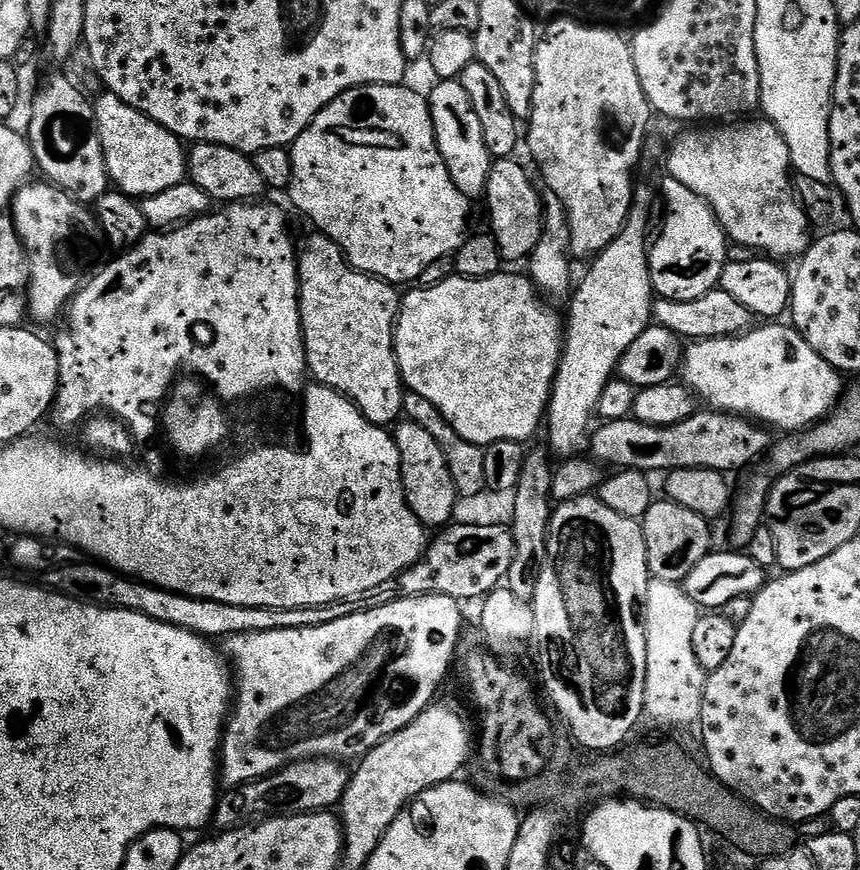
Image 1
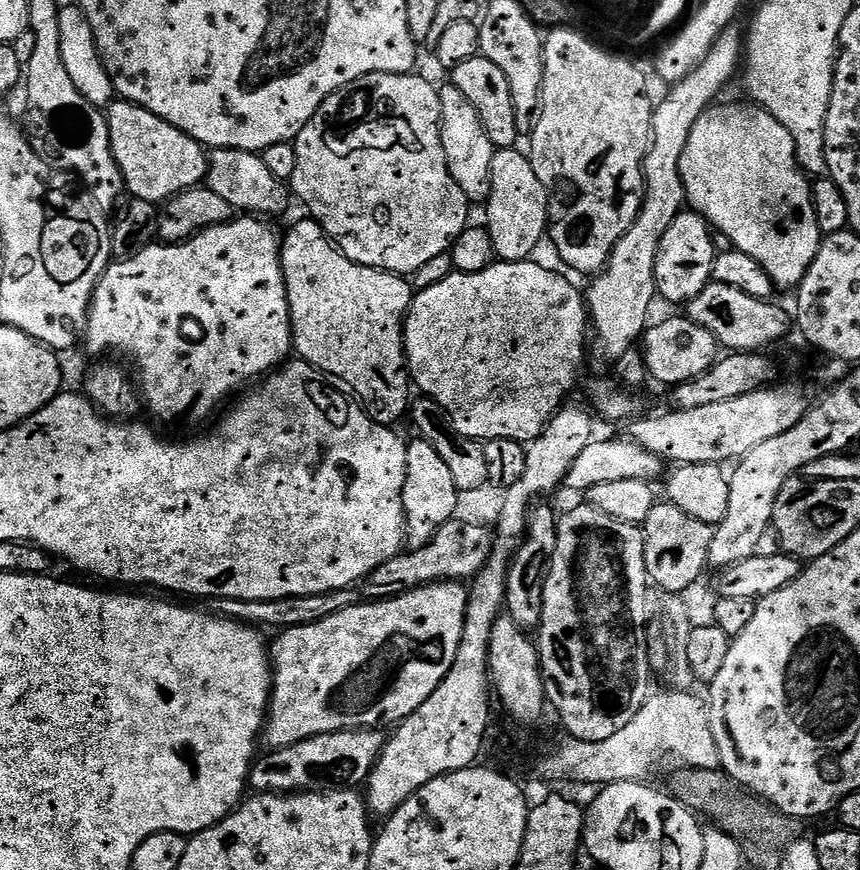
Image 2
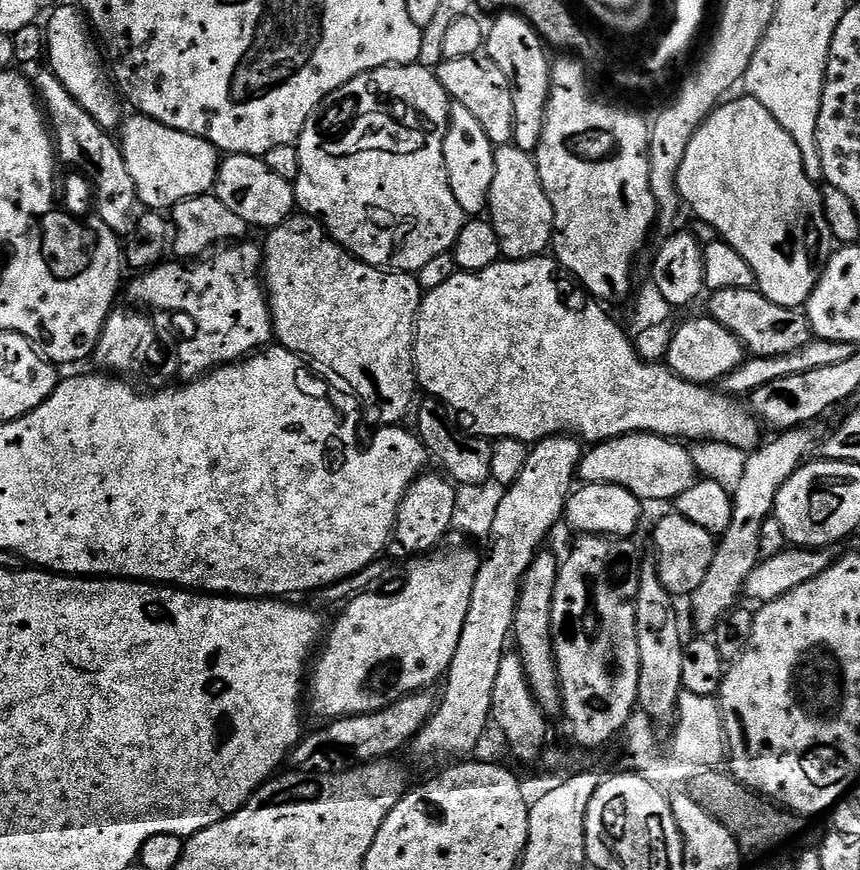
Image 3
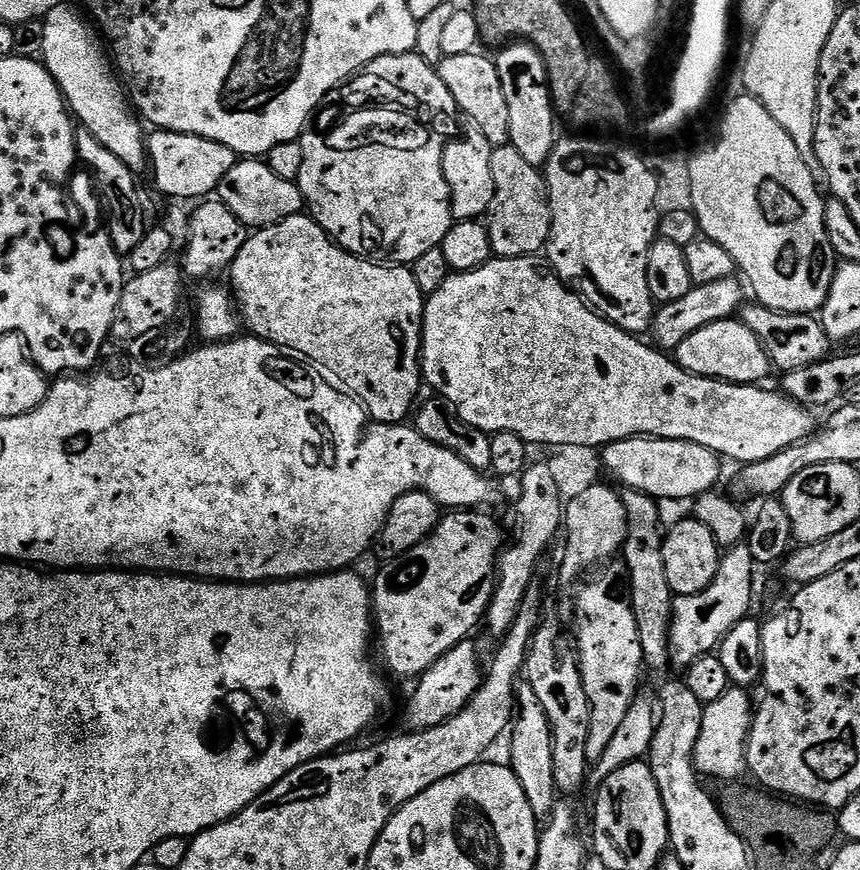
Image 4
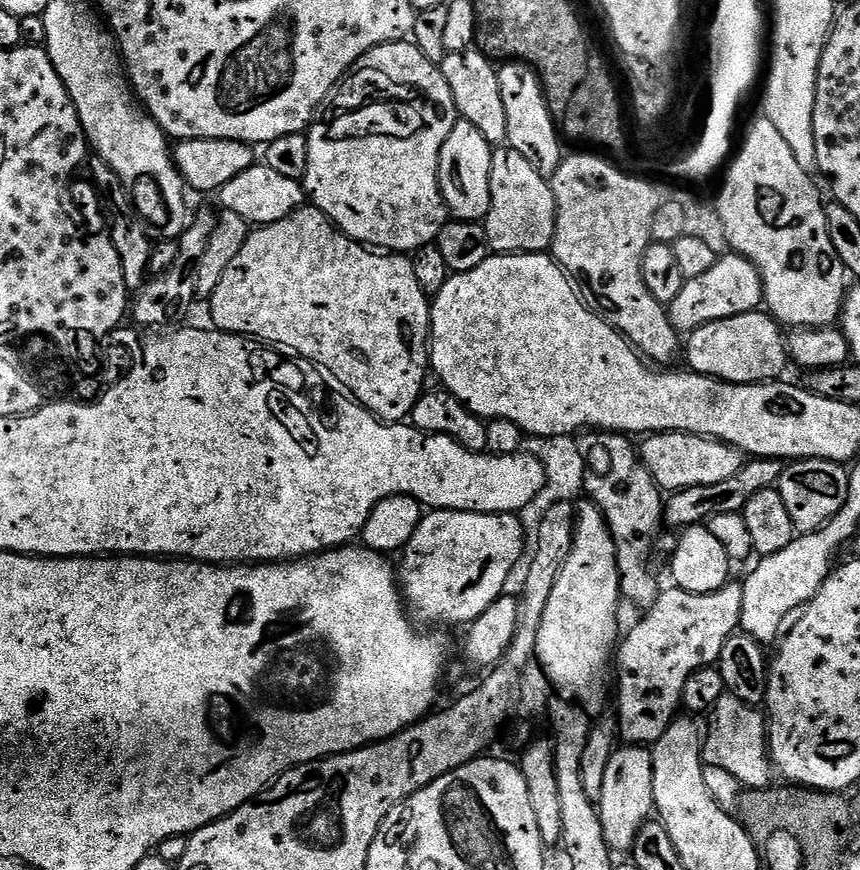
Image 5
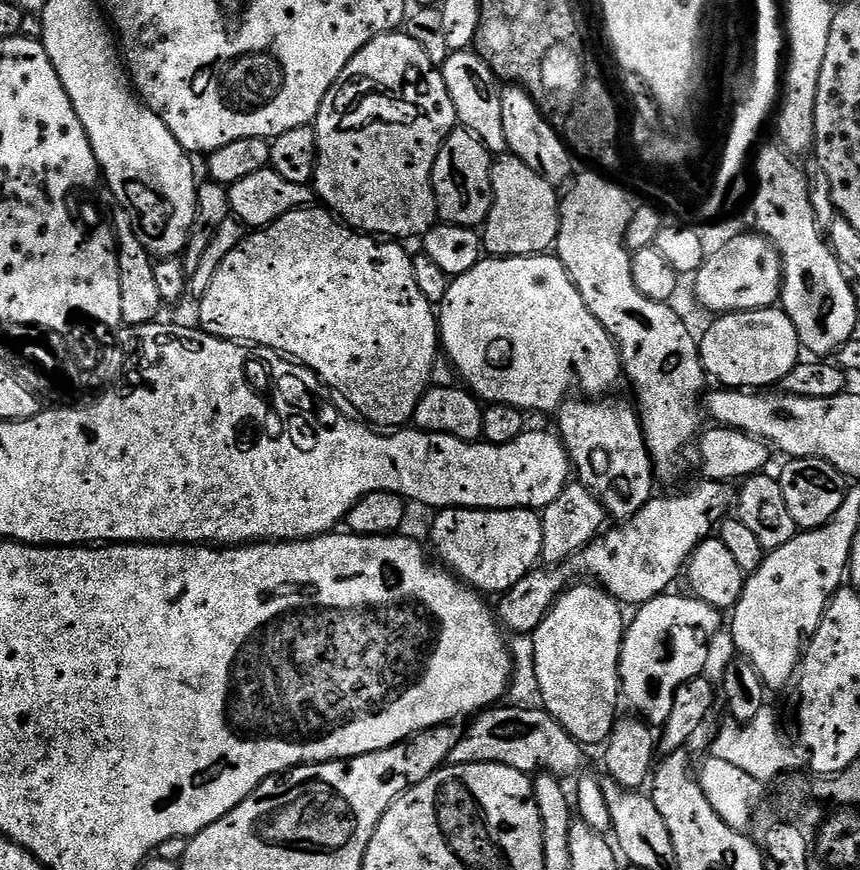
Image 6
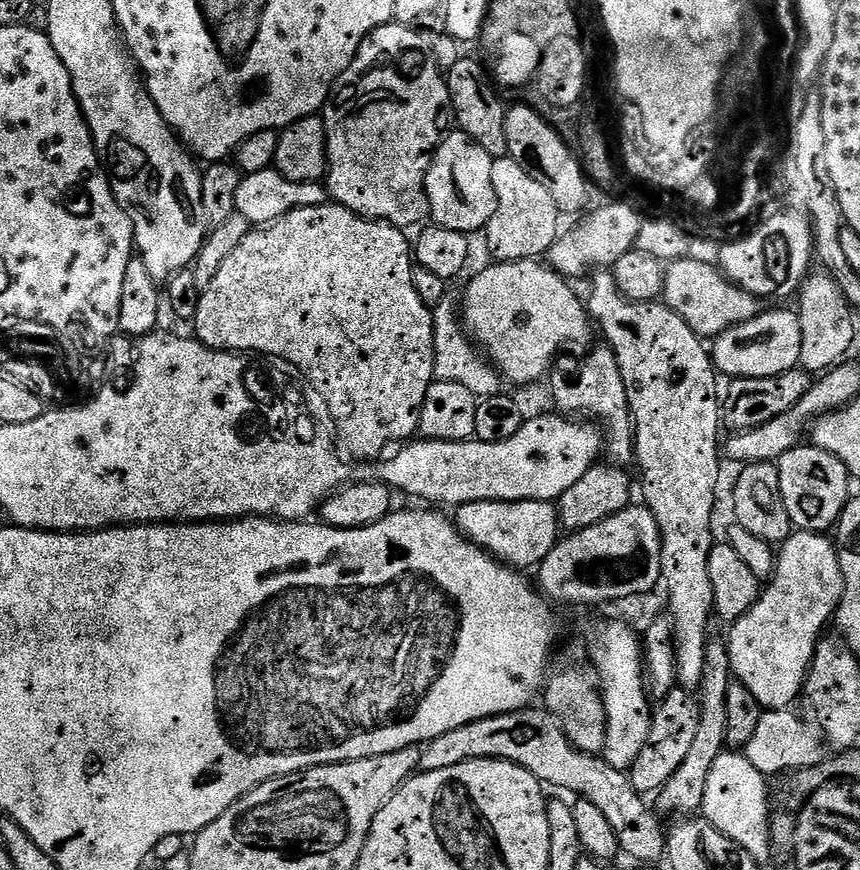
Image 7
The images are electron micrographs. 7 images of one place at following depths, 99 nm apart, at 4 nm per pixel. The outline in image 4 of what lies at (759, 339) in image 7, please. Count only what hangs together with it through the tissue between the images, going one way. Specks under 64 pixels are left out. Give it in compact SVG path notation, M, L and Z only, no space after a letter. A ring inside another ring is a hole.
M733 318L731 320L719 320L710 326L702 326L702 330L694 330L682 346L678 346L674 353L674 359L680 367L696 376L708 376L711 380L726 380L729 384L754 384L759 385L770 373L770 361L762 342L754 336L754 330L746 326L743 319Z

